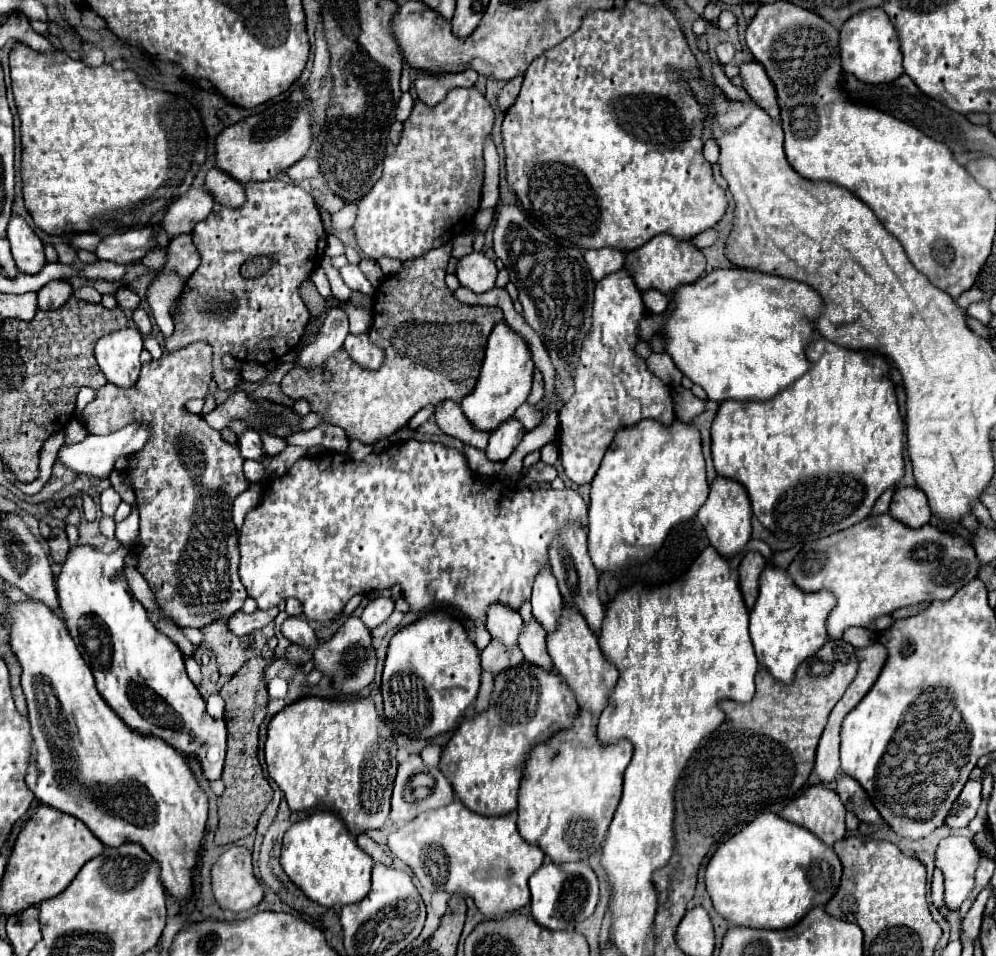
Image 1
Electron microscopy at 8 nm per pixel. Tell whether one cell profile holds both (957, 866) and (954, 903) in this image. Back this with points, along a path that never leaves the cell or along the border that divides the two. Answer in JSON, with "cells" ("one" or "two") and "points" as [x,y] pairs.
{"cells":"one","points":[[957,885]]}

